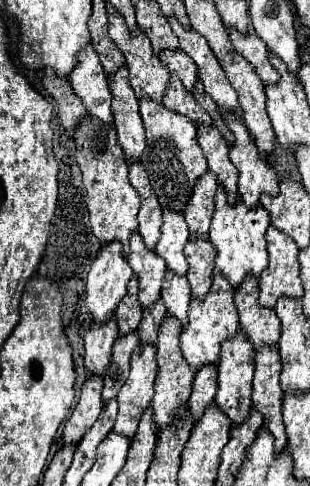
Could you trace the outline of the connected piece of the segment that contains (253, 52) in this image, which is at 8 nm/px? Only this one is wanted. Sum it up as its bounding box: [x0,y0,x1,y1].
[230,29,278,87]

